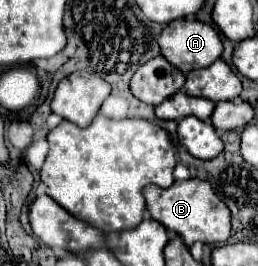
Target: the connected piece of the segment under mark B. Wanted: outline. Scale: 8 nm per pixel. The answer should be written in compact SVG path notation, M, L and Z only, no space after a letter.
M201 179L175 181L167 189L161 189L157 185L147 185L143 189L143 197L151 217L163 223L169 231L177 233L187 247L191 247L195 241L225 243L231 235L231 213L227 205L215 195L209 181L201 181Z

